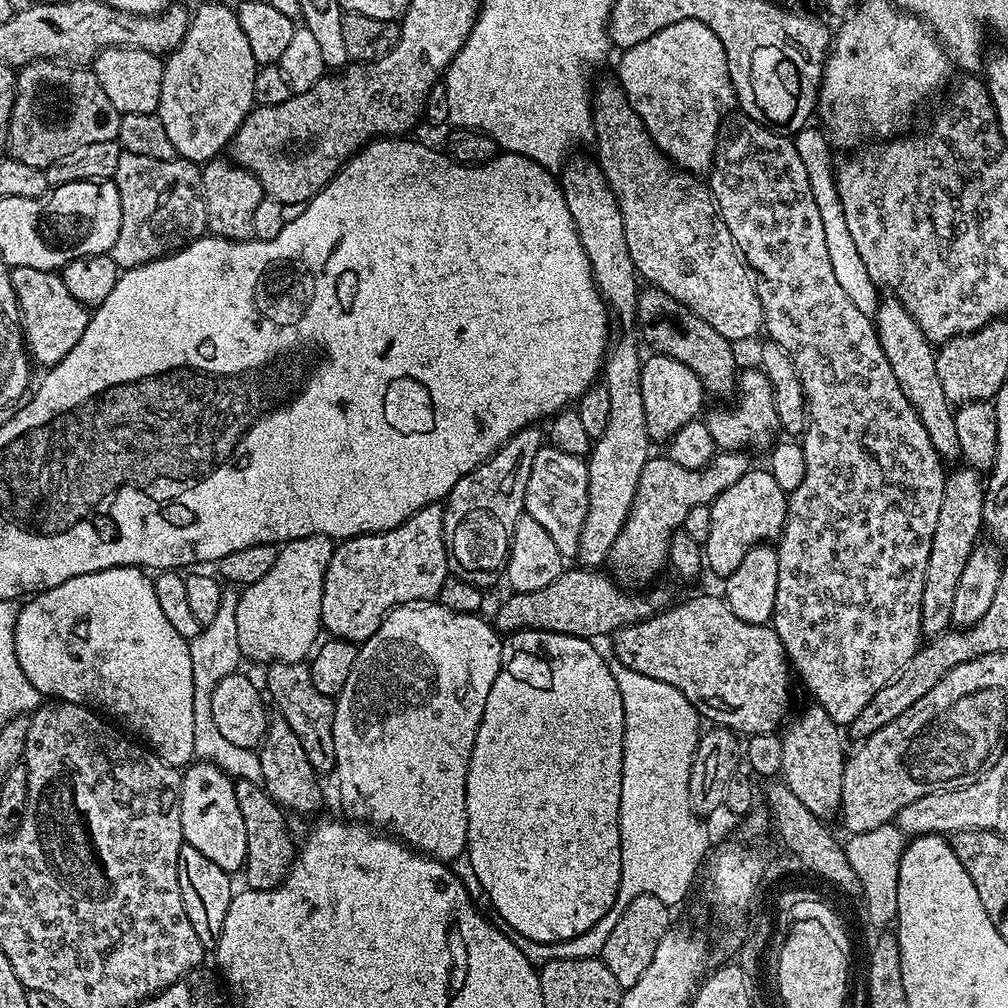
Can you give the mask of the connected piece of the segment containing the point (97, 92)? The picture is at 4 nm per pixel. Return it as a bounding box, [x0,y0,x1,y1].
[7,60,121,170]

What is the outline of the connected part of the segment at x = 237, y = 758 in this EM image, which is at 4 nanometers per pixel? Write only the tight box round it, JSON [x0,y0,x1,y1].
[188,591,262,784]

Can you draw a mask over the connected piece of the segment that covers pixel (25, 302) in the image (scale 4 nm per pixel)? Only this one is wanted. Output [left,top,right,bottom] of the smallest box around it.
[12,266,89,366]

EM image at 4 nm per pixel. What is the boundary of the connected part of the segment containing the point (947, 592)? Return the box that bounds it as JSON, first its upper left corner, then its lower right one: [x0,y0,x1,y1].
[922,466,986,638]

